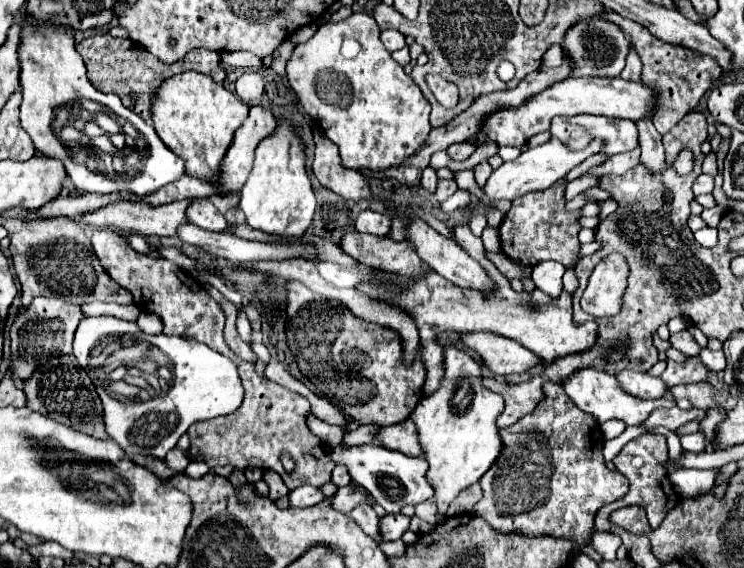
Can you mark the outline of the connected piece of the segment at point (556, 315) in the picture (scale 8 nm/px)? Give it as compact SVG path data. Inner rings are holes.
M467 224L457 226L453 234L455 234L455 242L485 268L485 272L493 280L491 290L483 292L483 290L473 290L473 288L459 288L433 270L427 270L421 278L409 278L409 276L401 276L393 272L377 272L377 278L387 280L387 284L359 284L357 286L359 292L401 308L417 324L417 330L421 334L421 344L423 344L423 362L427 368L427 380L423 384L425 396L431 396L443 382L443 376L445 376L443 349L438 344L437 336L447 330L451 332L479 332L479 330L493 332L493 334L519 342L521 346L525 346L527 350L531 350L533 354L549 362L561 356L573 354L573 352L581 352L583 348L593 344L597 336L597 324L595 322L585 322L581 326L573 324L571 294L561 292L561 296L551 298L539 288L535 288L533 292L527 292L527 290L515 292L509 280L501 276L495 264L485 256L485 246L481 238L473 236Z

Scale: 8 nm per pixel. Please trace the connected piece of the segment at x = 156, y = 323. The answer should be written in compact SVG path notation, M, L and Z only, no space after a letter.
M139 312L135 324L139 324L139 328L141 328L145 334L161 334L161 330L163 330L161 320L155 318L155 316L149 314L149 312Z

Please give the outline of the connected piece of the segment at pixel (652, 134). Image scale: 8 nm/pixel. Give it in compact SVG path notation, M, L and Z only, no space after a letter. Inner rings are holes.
M645 116L641 120L635 122L637 130L639 130L639 146L641 146L641 162L645 162L645 166L653 172L663 170L665 164L665 148L661 144L661 134L655 130L653 126L653 118Z

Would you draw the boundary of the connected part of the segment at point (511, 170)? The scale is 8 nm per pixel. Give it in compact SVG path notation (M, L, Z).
M551 138L549 142L545 142L543 146L531 148L521 152L521 156L517 160L511 162L503 162L503 166L499 166L497 170L493 170L493 174L489 176L489 180L485 182L485 186L481 186L483 194L489 200L515 200L523 194L529 192L537 192L537 190L547 190L551 188L557 180L565 178L565 174L575 168L577 164L581 164L587 156L597 154L601 148L601 140L593 140L593 144L587 150L569 150L565 146L561 146L561 142L557 138Z

